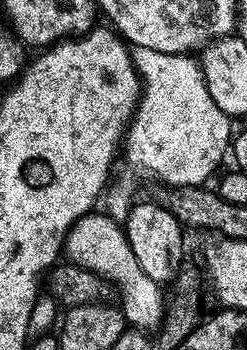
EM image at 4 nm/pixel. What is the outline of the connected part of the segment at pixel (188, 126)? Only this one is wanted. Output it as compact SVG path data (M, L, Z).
M133 48L133 65L137 68L137 75L141 78L141 98L137 101L137 108L133 111L133 118L127 125L127 131L123 137L123 160L130 164L135 171L145 171L147 175L154 176L159 183L165 184L169 188L195 188L206 183L205 179L216 170L221 164L221 159L226 159L227 153L231 148L231 131L229 124L231 117L219 106L215 106L215 98L207 90L207 82L203 78L203 70L200 63L189 54L163 54L159 50L147 50L146 48Z

